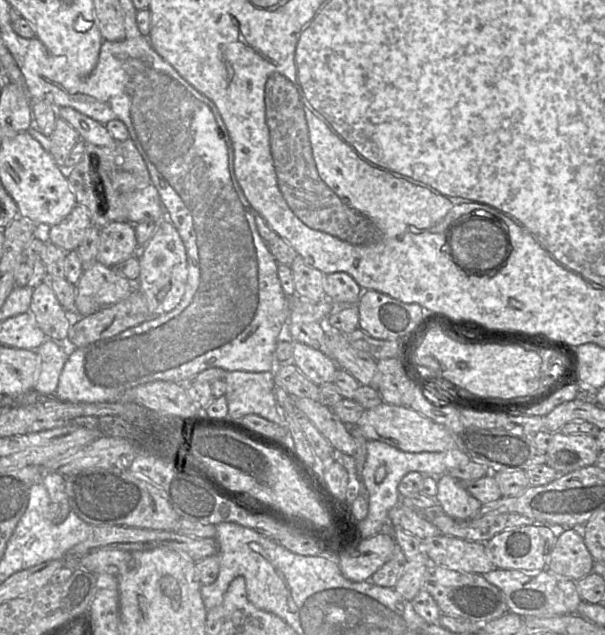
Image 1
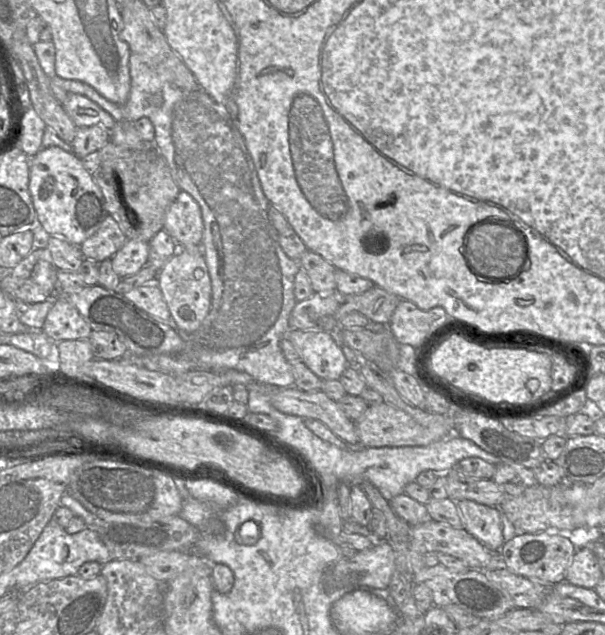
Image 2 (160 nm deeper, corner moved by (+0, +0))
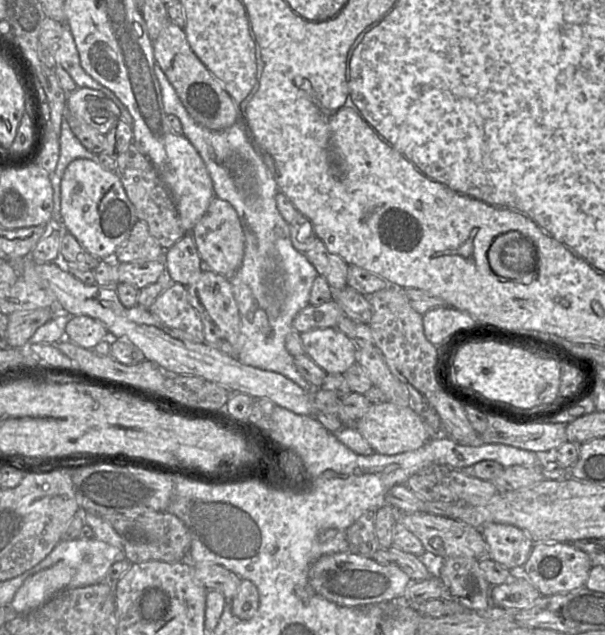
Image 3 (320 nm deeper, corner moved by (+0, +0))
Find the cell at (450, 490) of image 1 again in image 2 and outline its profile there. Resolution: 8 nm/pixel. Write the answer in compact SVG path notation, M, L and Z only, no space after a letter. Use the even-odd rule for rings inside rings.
M472 500L456 502L462 518L463 528L493 552L497 552L504 542L514 534L524 533L517 531L516 527L505 519L498 507L491 507Z

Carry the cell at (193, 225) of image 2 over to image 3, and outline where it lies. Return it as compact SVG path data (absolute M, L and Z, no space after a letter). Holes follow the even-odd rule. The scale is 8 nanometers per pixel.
M214 197L206 213L189 233L195 241L203 265L230 280L239 268L244 255L243 228L234 207L227 201Z

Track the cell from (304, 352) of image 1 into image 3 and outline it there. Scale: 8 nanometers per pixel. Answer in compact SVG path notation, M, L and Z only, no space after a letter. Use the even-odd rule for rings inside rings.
M316 328L301 333L304 352L327 374L344 374L357 363L357 347L335 328Z

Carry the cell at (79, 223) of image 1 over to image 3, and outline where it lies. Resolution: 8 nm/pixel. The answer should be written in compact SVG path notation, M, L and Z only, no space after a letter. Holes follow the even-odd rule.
M139 220L127 241L112 256L112 263L163 260L166 249L162 248L149 233L146 222Z

